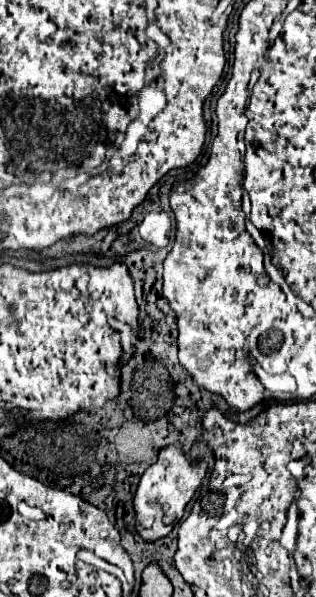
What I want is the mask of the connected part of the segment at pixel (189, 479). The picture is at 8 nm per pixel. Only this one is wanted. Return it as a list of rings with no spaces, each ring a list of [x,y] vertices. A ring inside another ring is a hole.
[[[168,446],[158,454],[156,464],[152,464],[140,478],[136,496],[134,496],[134,516],[136,530],[144,542],[156,542],[172,532],[172,528],[180,522],[186,504],[200,488],[206,478],[206,466],[190,464],[190,460],[182,454],[180,448]]]

